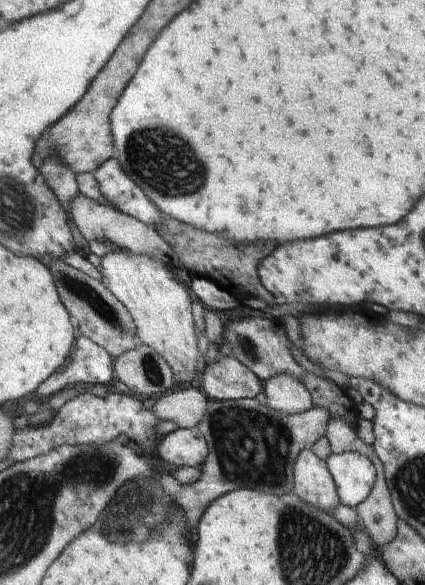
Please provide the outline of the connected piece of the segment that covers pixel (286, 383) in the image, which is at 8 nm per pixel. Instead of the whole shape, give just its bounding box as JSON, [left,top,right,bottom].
[263,374,314,415]

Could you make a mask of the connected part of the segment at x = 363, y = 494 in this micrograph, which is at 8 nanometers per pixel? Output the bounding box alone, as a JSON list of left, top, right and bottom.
[326,450,377,508]

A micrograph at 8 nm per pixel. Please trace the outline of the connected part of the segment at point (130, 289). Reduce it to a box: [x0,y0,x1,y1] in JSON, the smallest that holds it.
[99,250,204,387]

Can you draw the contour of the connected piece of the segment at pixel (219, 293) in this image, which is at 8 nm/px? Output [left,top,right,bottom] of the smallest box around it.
[190,275,242,311]

